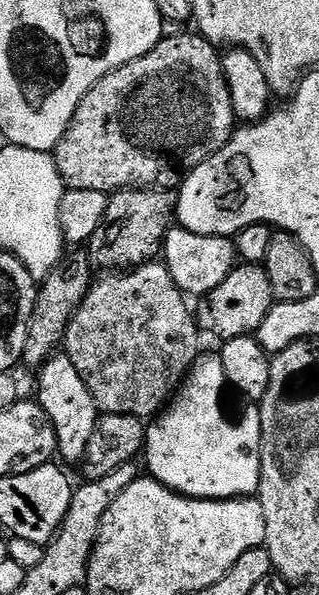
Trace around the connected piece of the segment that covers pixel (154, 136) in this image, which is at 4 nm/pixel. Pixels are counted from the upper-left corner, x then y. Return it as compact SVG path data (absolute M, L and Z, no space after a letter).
M175 31L172 37L171 34L164 36L153 51L149 51L145 55L141 55L141 59L133 59L133 63L125 63L125 67L105 75L87 92L85 99L81 99L61 143L57 143L57 147L53 150L57 171L67 189L101 191L108 195L121 189L141 189L155 186L161 189L175 189L182 185L183 180L198 165L208 161L217 151L221 151L221 147L225 147L231 142L231 135L237 128L237 122L233 111L233 99L229 97L229 83L225 83L225 71L220 50L210 41L205 40L198 32L183 32L187 31Z

